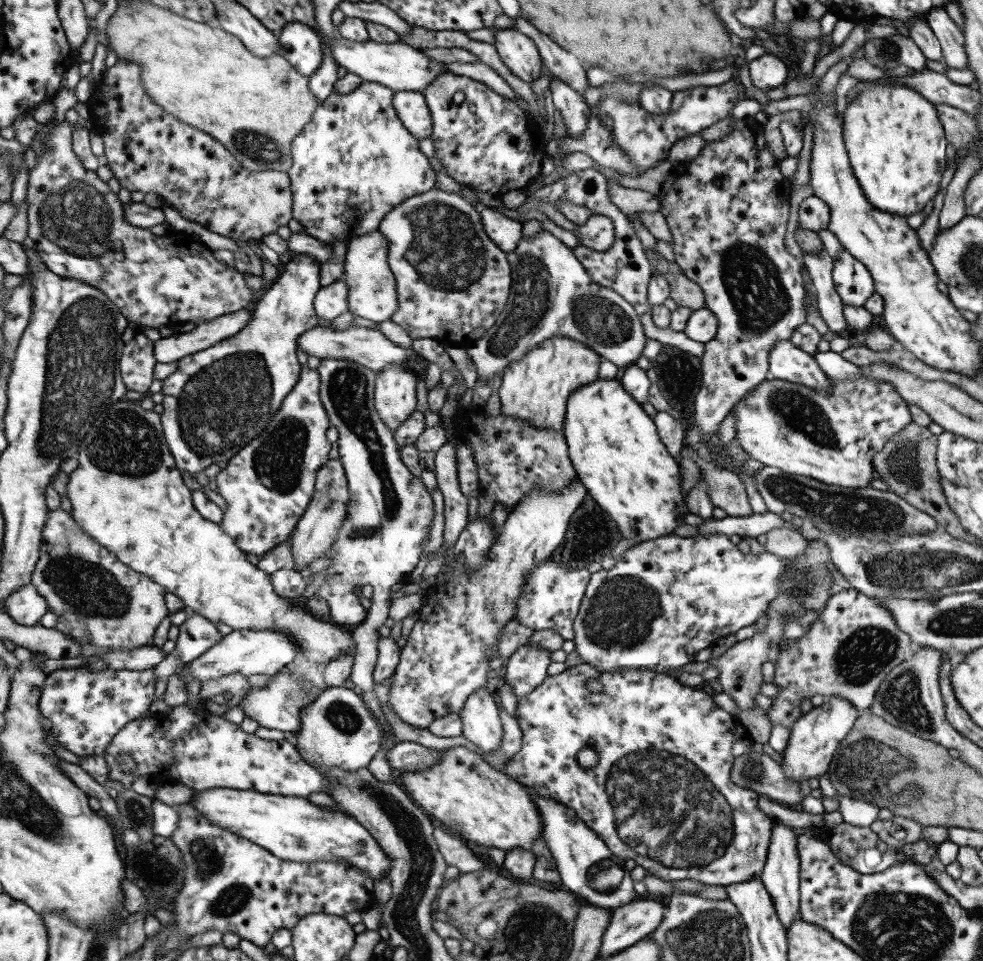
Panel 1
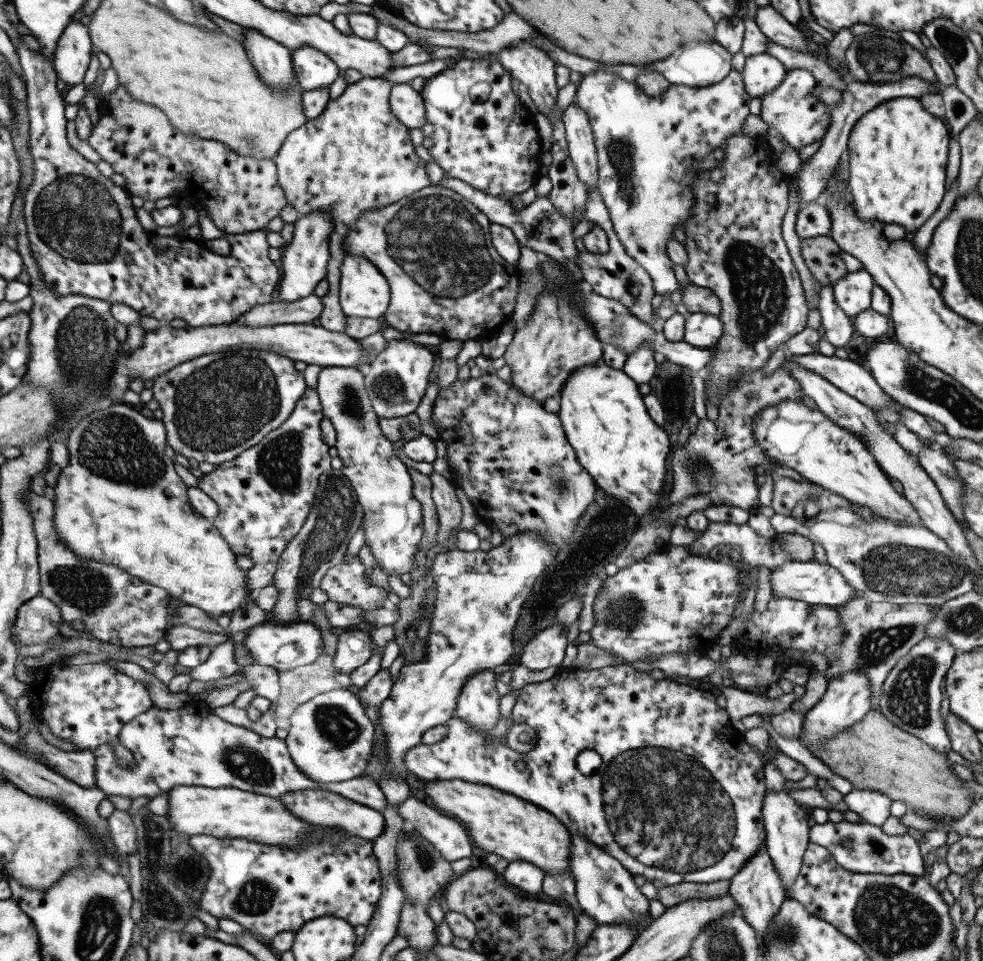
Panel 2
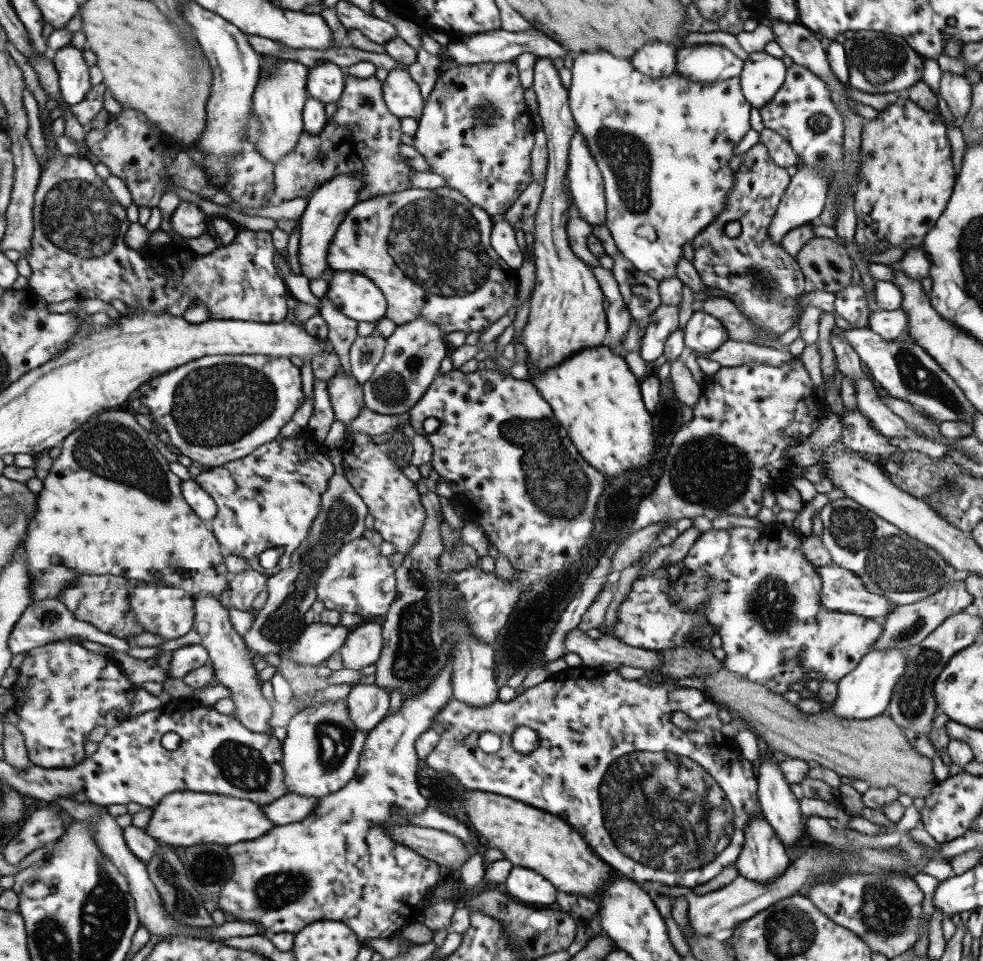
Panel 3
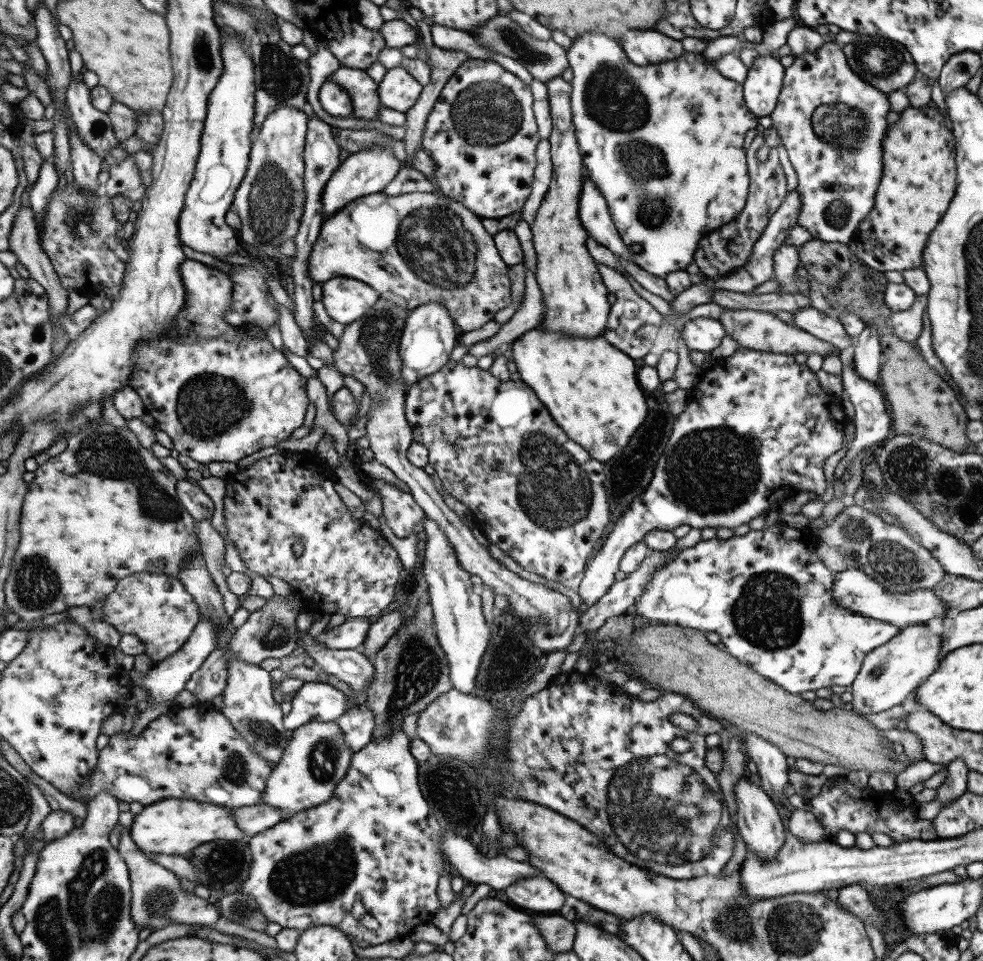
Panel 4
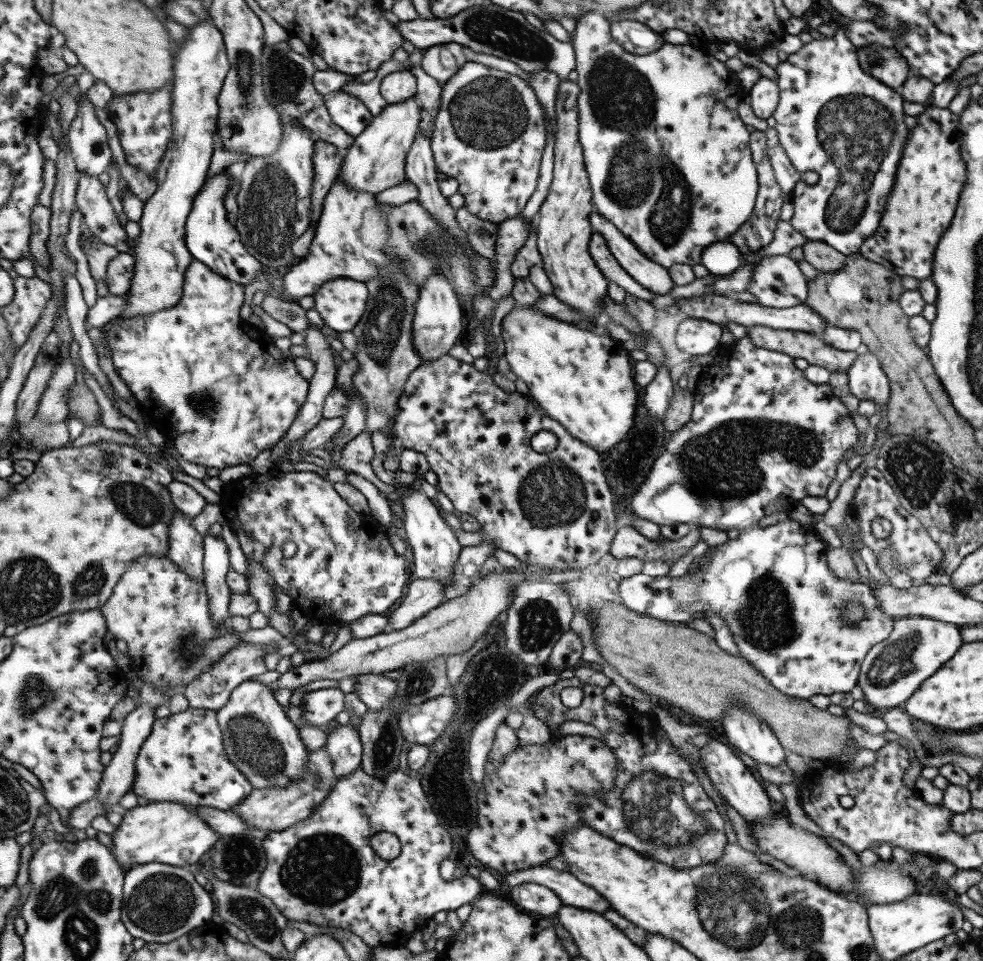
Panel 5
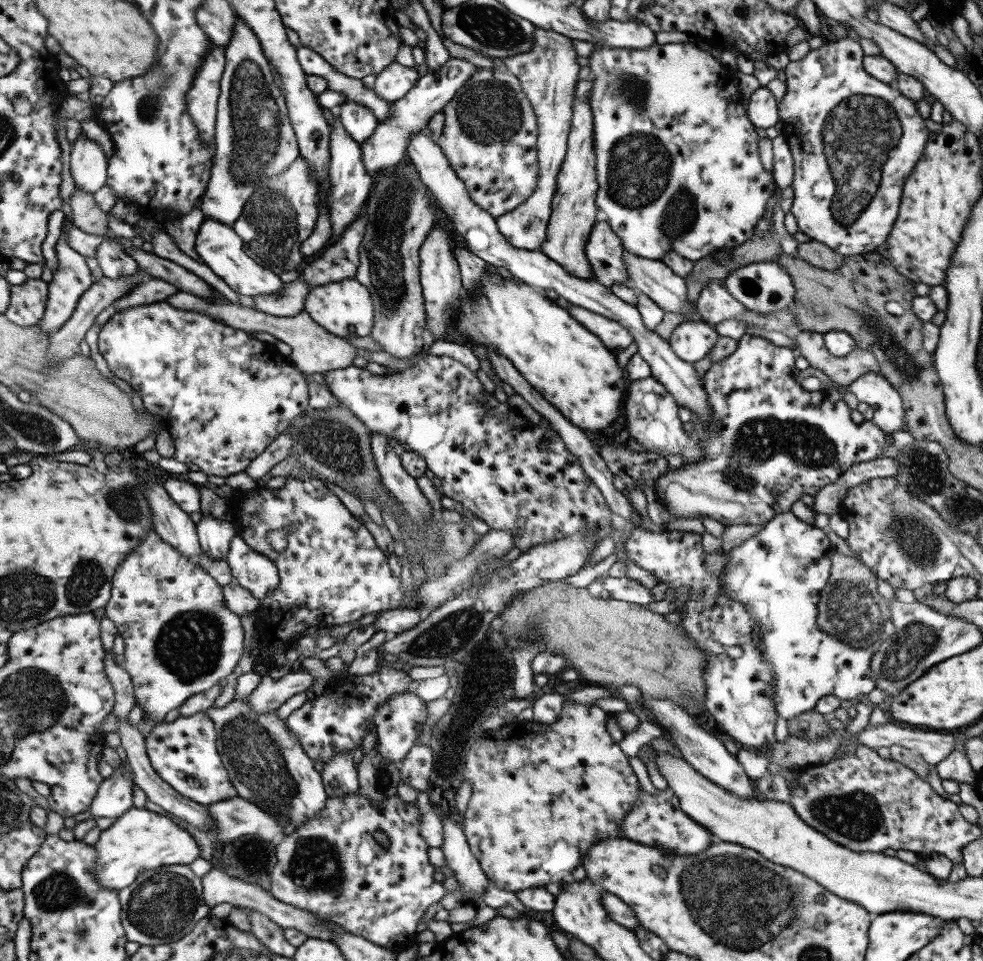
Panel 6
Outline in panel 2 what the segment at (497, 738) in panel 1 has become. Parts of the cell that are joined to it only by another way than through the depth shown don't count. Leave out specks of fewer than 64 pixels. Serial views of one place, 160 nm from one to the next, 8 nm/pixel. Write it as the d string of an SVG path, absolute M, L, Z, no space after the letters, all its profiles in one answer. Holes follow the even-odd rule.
M492 668L470 676L459 691L454 716L479 732L493 728L501 715L498 710L501 696L495 690L496 678Z

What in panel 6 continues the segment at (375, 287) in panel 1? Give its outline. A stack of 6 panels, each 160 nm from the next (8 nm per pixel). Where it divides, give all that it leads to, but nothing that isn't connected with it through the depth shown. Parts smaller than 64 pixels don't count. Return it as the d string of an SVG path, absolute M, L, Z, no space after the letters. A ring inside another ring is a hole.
M354 279L315 286L307 292L307 297L303 299L302 311L326 332L344 339L353 336L367 336L373 326L373 305L371 305L369 292Z

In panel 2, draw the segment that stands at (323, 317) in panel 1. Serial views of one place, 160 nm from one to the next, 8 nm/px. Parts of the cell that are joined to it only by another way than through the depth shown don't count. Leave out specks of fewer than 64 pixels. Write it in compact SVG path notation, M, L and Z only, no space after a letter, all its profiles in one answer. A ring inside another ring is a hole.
M313 293L295 303L271 303L253 306L235 321L251 328L277 324L311 324L321 315L321 300Z

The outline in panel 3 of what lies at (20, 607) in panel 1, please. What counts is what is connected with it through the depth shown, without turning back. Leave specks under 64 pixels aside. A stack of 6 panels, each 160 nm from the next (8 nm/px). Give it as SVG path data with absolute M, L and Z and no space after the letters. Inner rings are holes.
M45 599L30 603L26 610L22 612L21 618L14 628L14 632L10 636L10 647L14 654L21 654L43 646L54 640L61 640L62 638L90 640L91 642L98 642L103 646L109 646L114 651L124 652L129 650L130 646L126 641L117 638L116 636L105 634L87 622L75 620L75 617L65 608L65 605L57 599Z

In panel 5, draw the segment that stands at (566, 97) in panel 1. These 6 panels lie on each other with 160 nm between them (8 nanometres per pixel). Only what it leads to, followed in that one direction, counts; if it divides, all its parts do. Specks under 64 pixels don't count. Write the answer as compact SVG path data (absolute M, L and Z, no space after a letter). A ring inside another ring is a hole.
M597 211L588 214L588 221L592 230L603 237L612 257L637 284L649 290L654 297L669 294L675 285L669 279L666 268L645 258L611 221L605 220Z

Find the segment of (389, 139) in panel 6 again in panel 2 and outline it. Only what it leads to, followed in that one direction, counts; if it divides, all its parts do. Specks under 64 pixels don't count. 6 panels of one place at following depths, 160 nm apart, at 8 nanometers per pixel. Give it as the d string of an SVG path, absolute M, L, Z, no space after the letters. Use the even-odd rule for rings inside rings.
M314 210L305 216L299 216L294 222L292 239L282 248L280 253L281 270L283 276L280 276L280 282L277 285L275 301L277 303L295 303L305 296L311 295L315 286L326 278L326 264L329 258L328 251L328 234L332 229L330 223L330 214Z

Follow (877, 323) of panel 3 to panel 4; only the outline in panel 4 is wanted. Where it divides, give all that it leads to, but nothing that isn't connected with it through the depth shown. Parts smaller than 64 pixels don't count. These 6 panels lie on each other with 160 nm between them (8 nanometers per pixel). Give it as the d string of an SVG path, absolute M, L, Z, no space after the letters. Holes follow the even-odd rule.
M917 295L907 310L891 313L887 318L887 327L891 327L897 338L913 344L921 334L923 311L926 311L926 296Z

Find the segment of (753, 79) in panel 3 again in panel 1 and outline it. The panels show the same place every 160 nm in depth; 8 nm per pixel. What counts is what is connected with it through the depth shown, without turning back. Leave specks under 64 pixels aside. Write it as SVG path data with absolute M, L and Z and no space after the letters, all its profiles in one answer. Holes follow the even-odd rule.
M769 53L750 60L747 66L751 84L763 92L783 86L790 79L786 63Z

